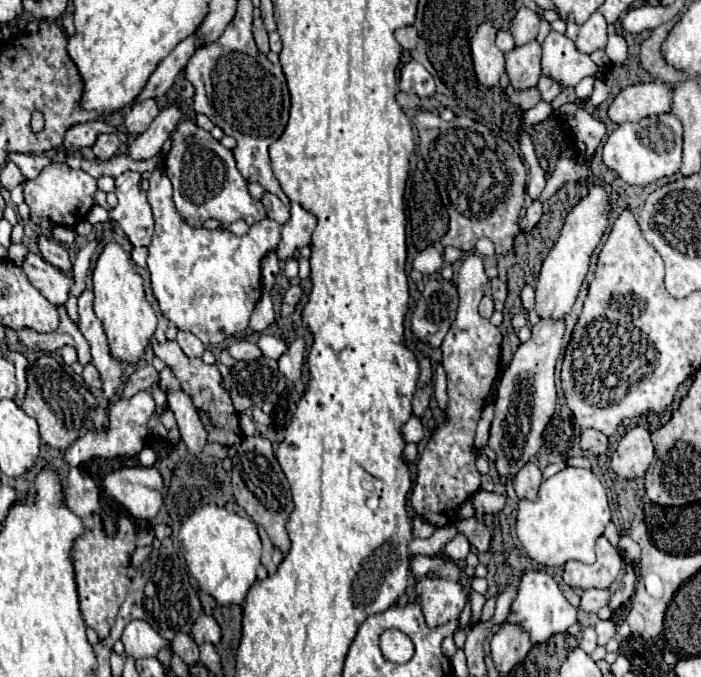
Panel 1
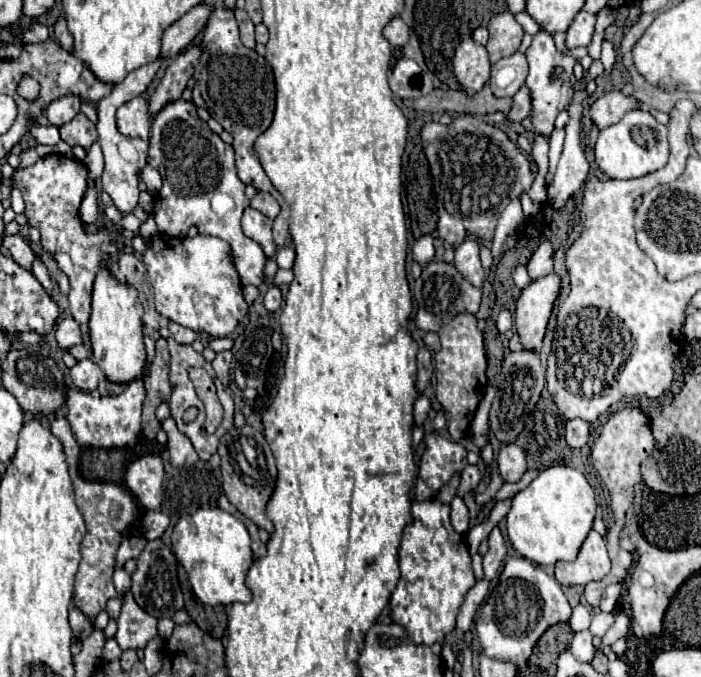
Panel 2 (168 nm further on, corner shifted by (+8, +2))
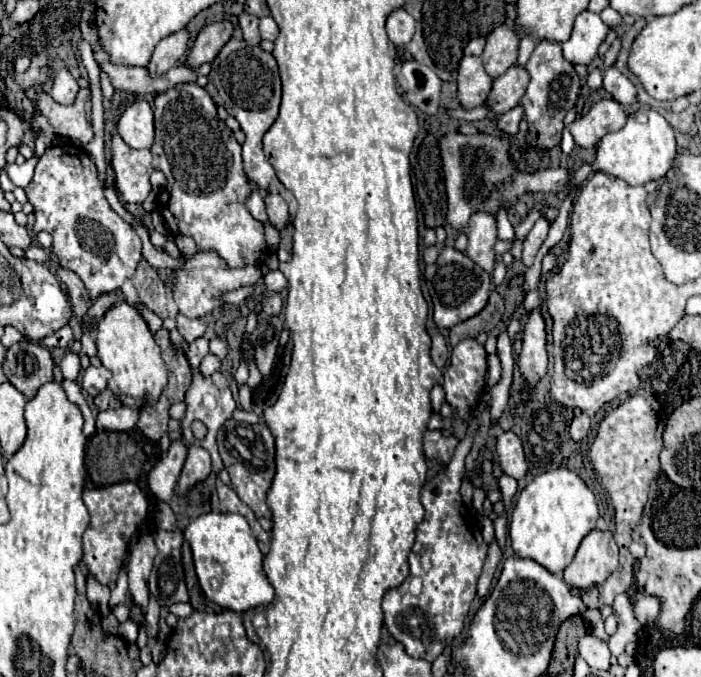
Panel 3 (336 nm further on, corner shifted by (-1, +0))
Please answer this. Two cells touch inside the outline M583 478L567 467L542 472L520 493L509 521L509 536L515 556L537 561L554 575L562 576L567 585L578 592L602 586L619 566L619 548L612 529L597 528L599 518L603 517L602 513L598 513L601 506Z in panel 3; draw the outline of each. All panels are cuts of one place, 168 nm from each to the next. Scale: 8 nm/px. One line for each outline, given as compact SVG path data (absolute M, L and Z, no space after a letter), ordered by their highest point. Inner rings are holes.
M559 467L559 469L542 472L542 475L528 482L511 511L509 521L509 536L515 556L537 561L556 576L563 574L564 569L576 556L584 537L597 528L599 518L603 517L602 513L598 513L601 506L597 503L594 492L586 485L583 478L580 473L567 467Z
M593 529L561 575L570 588L583 591L602 586L619 566L619 548L612 529Z

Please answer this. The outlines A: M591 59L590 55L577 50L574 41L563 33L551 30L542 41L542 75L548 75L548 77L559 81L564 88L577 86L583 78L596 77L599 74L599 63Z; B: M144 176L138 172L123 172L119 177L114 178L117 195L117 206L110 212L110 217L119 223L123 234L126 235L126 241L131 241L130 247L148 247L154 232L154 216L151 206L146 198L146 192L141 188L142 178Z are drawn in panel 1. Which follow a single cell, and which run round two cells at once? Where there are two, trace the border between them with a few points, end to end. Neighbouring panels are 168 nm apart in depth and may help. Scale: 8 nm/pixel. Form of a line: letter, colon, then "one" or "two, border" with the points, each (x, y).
A: one
B: one

